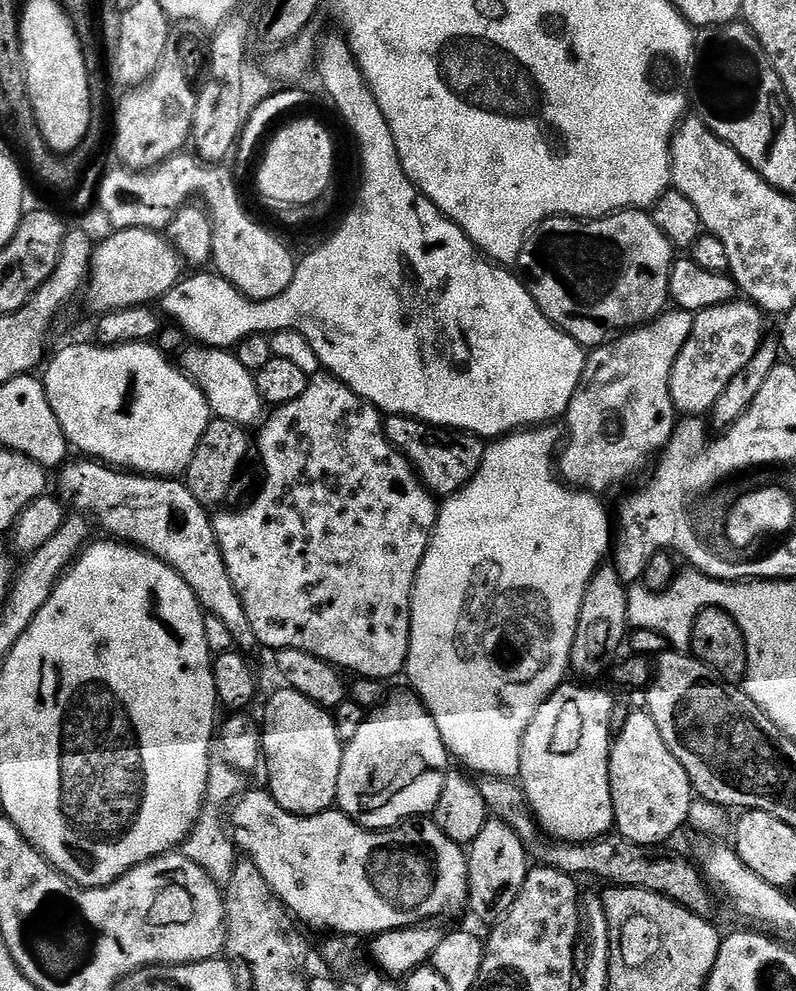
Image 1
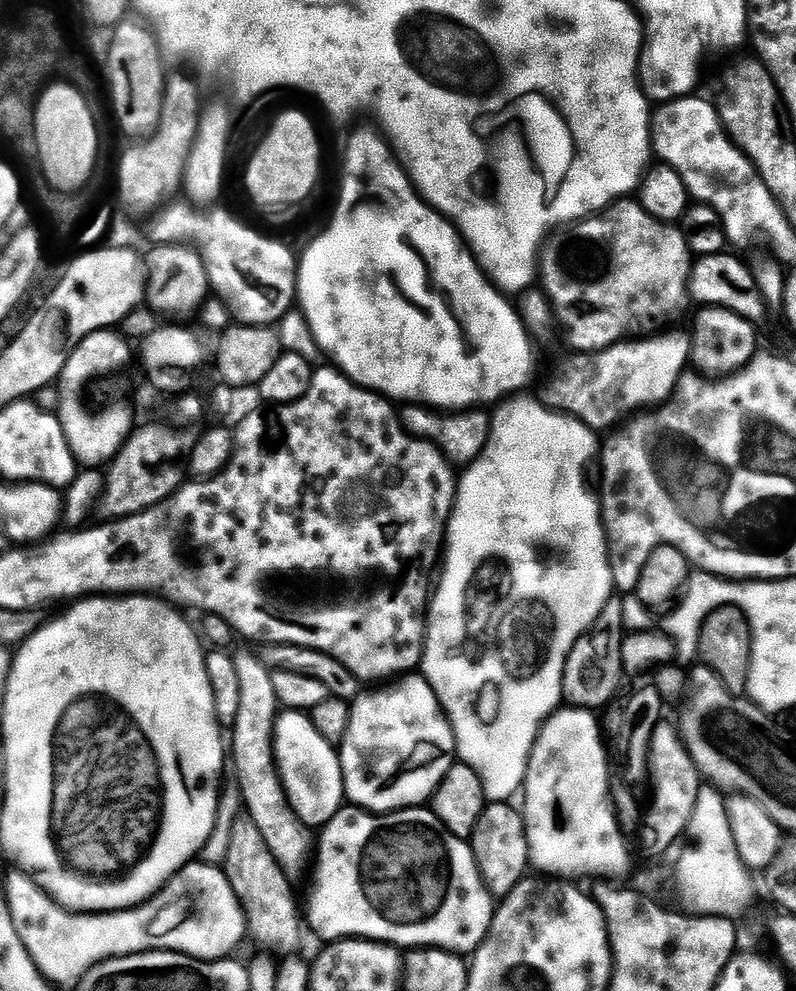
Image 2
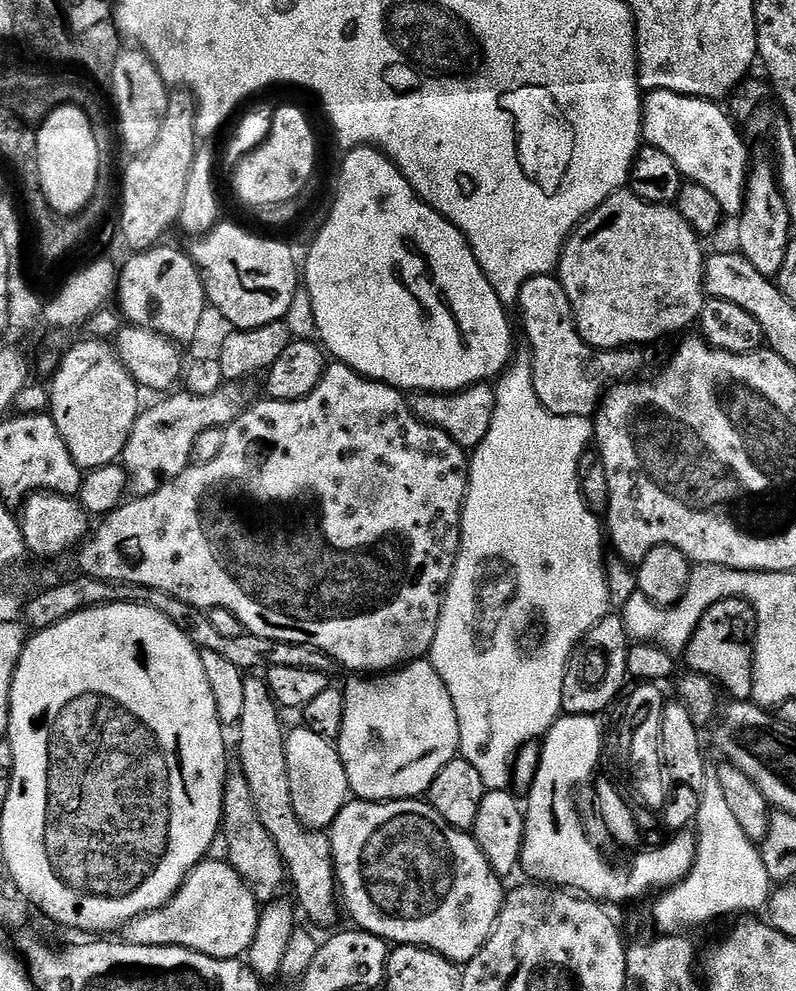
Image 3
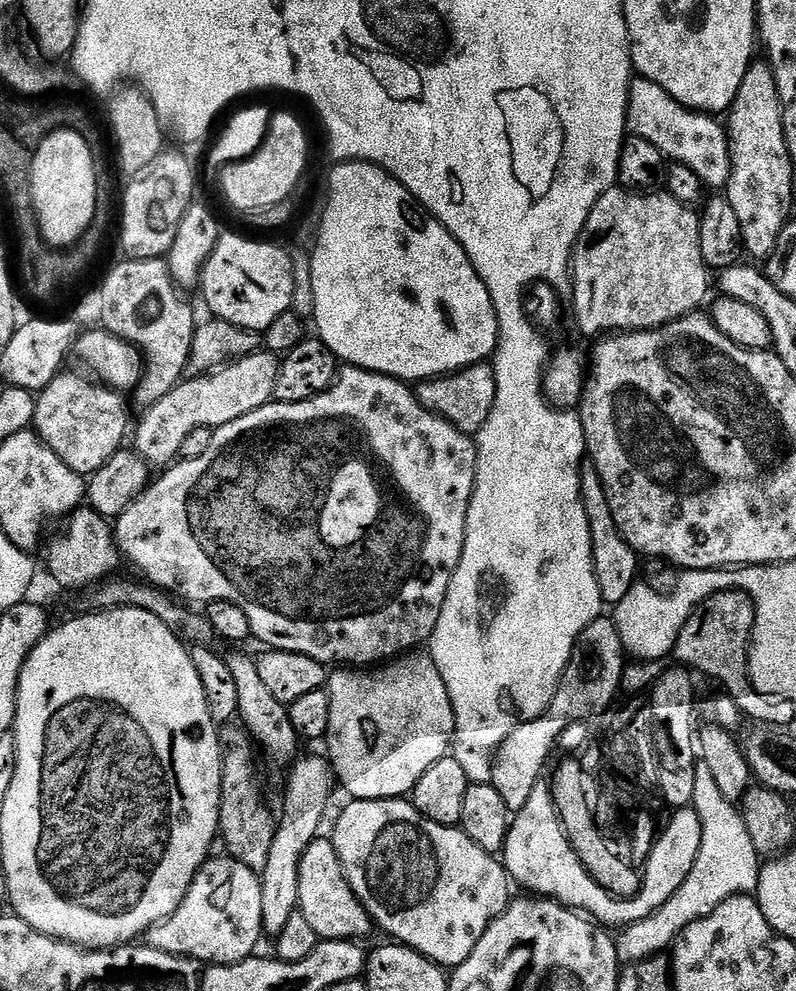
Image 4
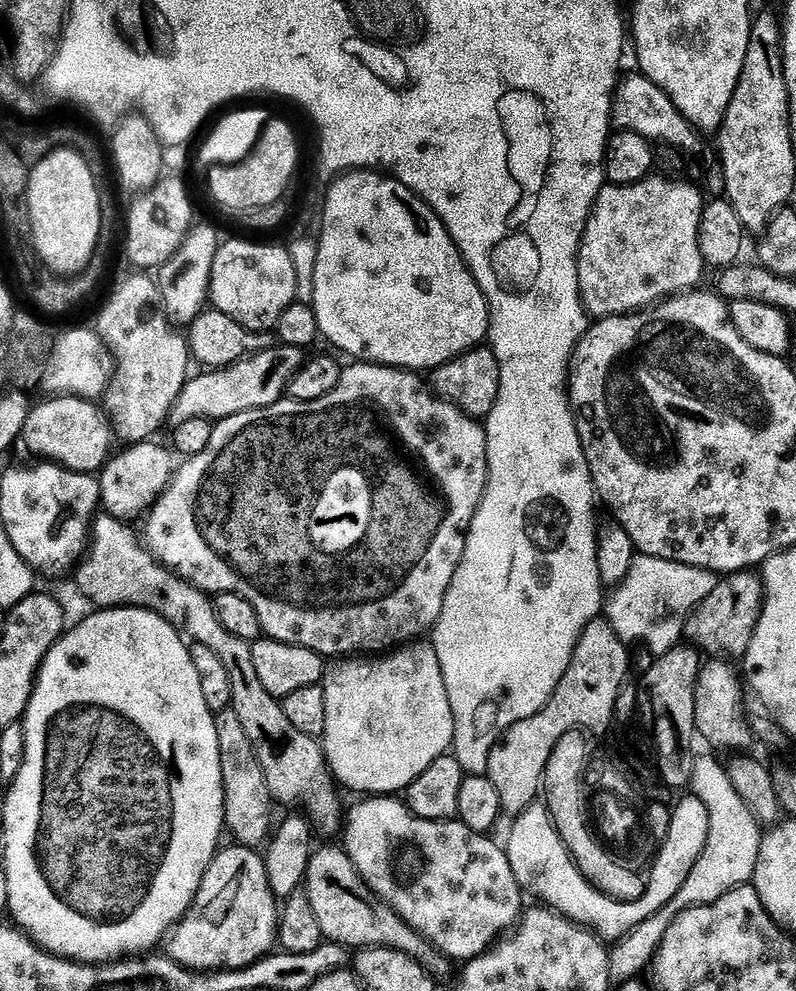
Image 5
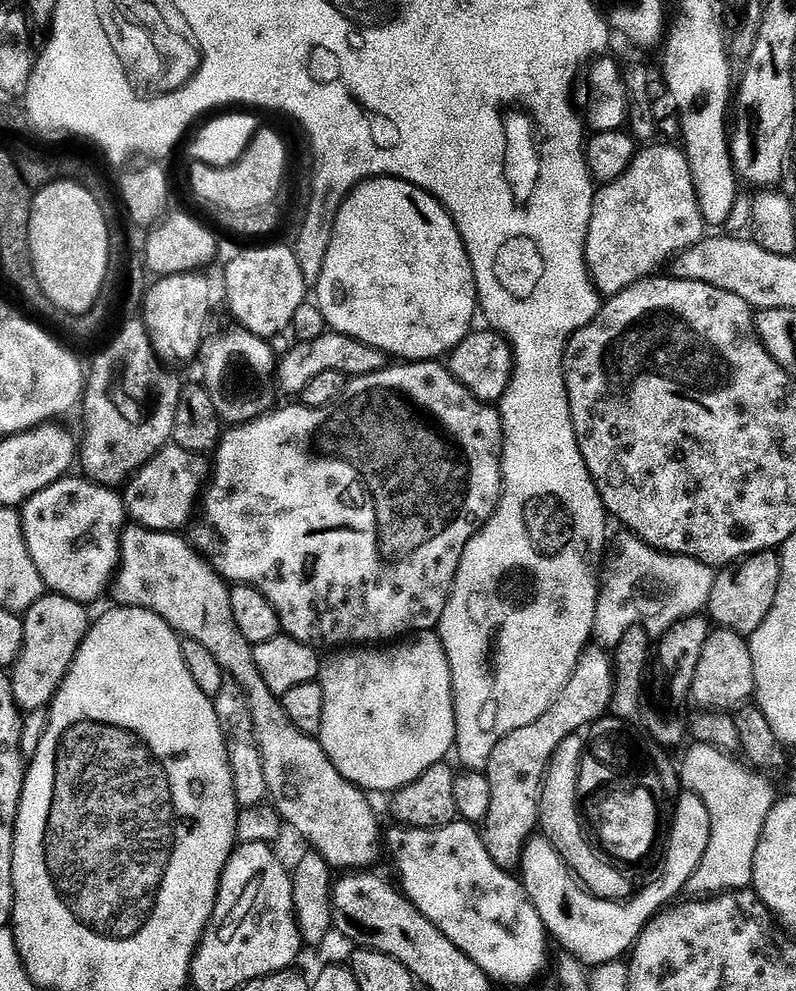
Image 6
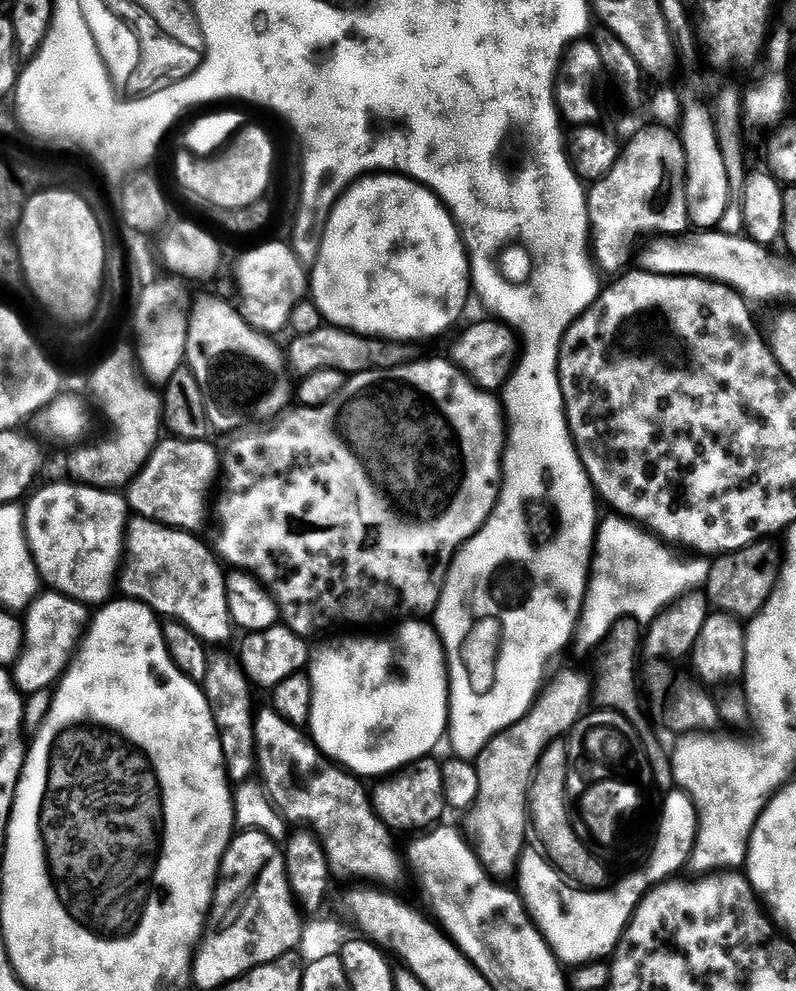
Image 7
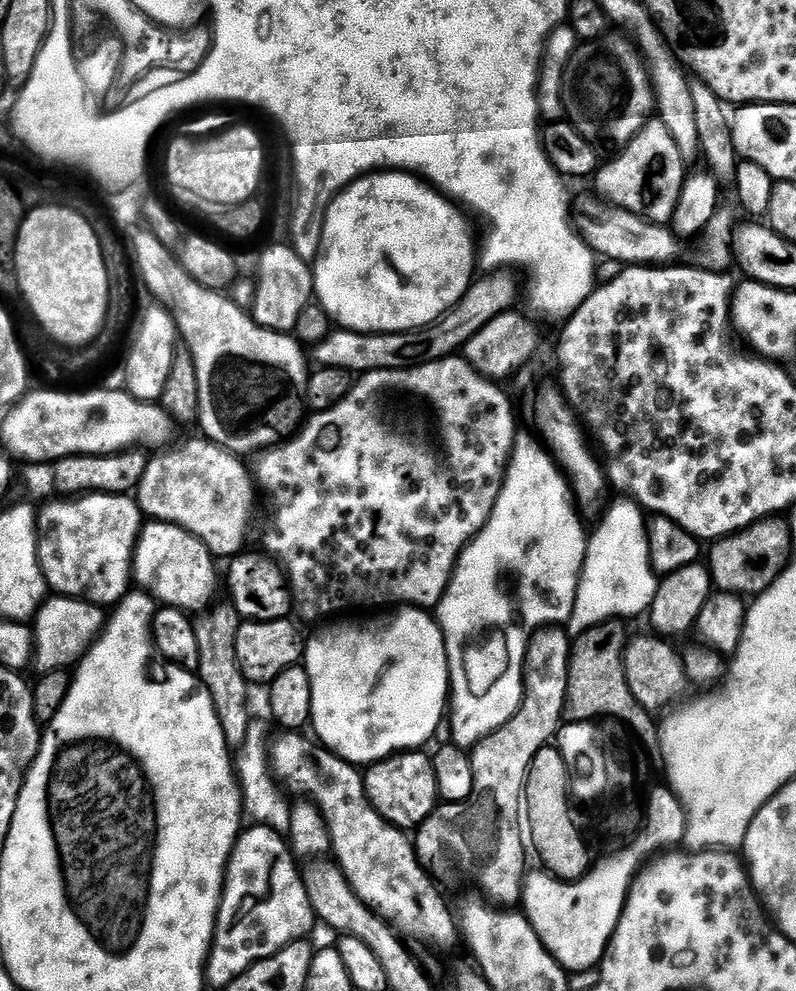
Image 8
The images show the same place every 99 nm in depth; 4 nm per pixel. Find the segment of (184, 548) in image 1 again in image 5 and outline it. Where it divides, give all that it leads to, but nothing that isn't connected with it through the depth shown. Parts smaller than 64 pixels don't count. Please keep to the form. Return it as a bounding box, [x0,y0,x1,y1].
[303,848,449,973]

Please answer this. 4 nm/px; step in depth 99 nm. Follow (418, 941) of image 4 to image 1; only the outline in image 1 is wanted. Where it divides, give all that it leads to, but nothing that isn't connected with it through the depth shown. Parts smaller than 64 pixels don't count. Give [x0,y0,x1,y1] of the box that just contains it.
[230,790,468,938]

